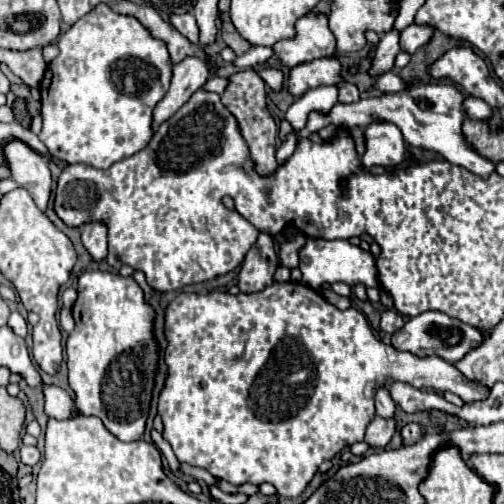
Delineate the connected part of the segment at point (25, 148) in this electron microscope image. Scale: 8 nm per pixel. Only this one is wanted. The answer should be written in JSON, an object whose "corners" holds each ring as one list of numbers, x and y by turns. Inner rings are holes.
{"corners":[[8,140,2,148,2,154,12,178,22,188,26,188,34,198,36,206,44,210,50,198,48,160,20,140]]}

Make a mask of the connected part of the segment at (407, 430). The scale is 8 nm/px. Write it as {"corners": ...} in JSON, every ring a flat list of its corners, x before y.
{"corners":[[406,424,402,428,402,438,404,438,404,444,412,444,416,440,422,438,422,432,420,432,420,426,418,424]]}

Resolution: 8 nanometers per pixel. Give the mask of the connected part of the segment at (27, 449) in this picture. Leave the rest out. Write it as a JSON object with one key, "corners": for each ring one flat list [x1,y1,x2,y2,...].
{"corners":[[22,446,20,456,22,456,22,462,28,466,34,466,40,460,40,452,36,446]]}

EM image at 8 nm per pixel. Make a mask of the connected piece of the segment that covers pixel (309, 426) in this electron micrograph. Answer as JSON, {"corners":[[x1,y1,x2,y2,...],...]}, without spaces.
{"corners":[[294,282,272,284,272,286,264,288,262,292,248,292,248,294,240,292,238,296,232,296,228,292,218,292,218,290,204,294,204,296,182,292,166,306,164,336,168,340,166,354,164,354,168,374,166,374,166,380,164,380,164,388,158,396,158,412,160,412,162,422,164,422,162,436,170,442,178,462,186,462,186,464,192,464,192,466,206,468,214,478,228,480,232,484,246,484,246,482,262,484,262,482,268,482,276,488,276,492,280,496,286,496,286,498,300,496,304,492,304,488,308,486,308,482,312,480,312,476,316,474,318,466,324,460,330,460,338,452,342,452,346,446,352,446,354,442,364,440,364,430,370,424,370,420,374,418,374,394,378,392,378,388,390,386,392,382,406,382,414,388,434,388,434,390,440,390,440,392,450,390,450,392,458,394,464,402,476,402,476,400,484,400,488,396,488,388,466,380,450,362,444,362,438,356,418,358,418,356,412,356,410,352,398,352,392,346,386,346,384,342,380,342,374,336,372,328,368,326,366,316,360,310,348,308,348,310,342,312,342,310,334,308,318,292,314,292,310,286,294,284]]}

